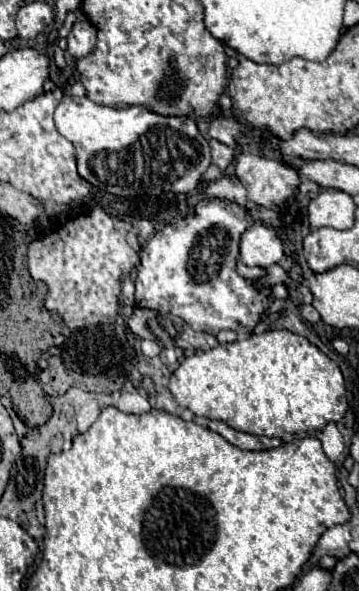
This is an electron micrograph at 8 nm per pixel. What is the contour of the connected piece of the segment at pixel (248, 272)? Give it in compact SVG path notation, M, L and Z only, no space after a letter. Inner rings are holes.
M238 261L238 265L236 265L236 271L244 277L244 279L258 279L258 277L262 277L264 275L264 271L260 269L260 267L248 267L248 265L244 265L244 263L240 263Z

